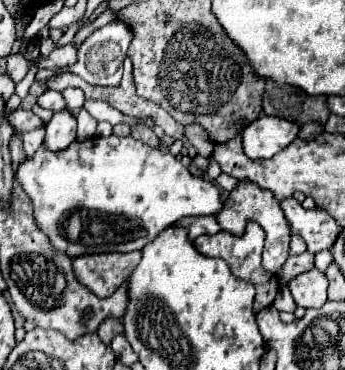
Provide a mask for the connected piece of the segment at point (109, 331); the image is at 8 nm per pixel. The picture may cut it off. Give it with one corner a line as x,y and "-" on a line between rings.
107,318
107,320
99,326
99,330
97,330
97,334
99,334
99,338
101,338
101,342
103,342
105,346
109,346
111,340
113,340
117,334
121,334
121,332
123,332
121,320
113,320
113,318

